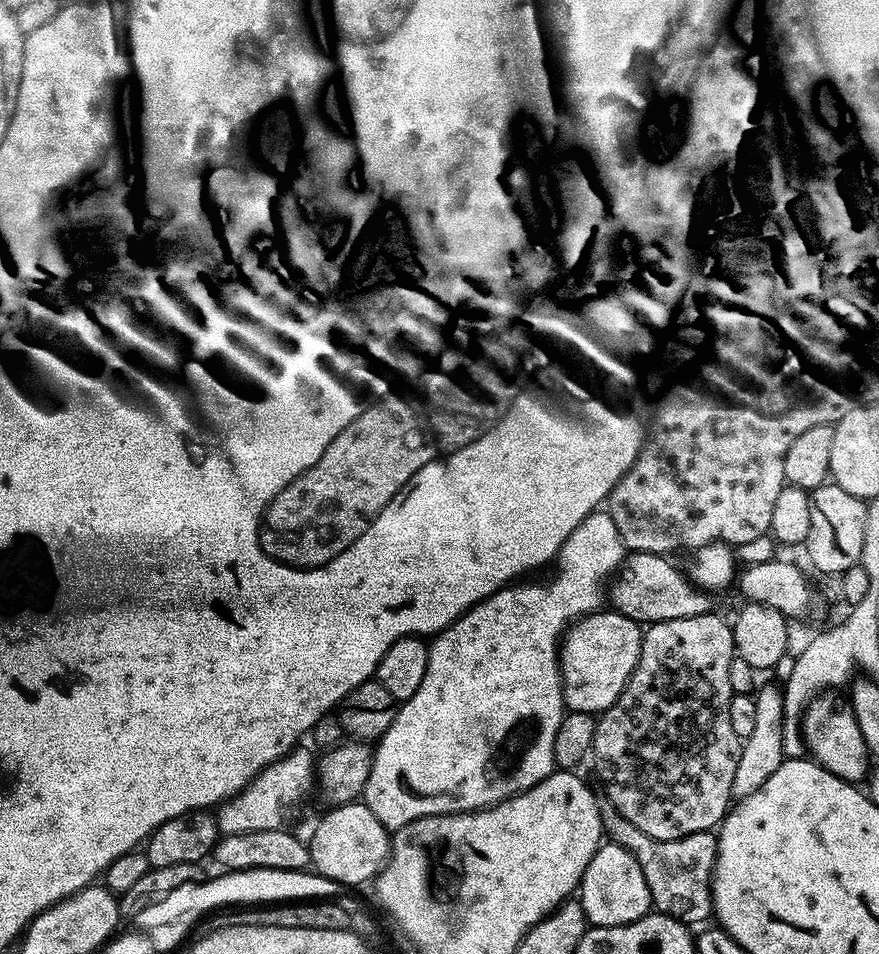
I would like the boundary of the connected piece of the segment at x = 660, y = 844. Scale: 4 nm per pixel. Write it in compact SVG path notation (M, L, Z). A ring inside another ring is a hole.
M589 763L588 769L583 769L582 775L586 786L594 794L594 802L600 811L600 821L604 827L604 840L609 844L616 844L626 849L629 854L633 856L634 861L638 864L638 869L642 870L642 876L648 887L651 903L657 908L674 914L674 918L682 918L689 922L697 922L696 920L702 919L703 916L707 917L709 915L708 871L711 868L712 862L713 833L709 831L708 828L695 828L690 832L684 832L681 835L671 836L670 838L658 838L657 836L646 834L629 818L626 812L618 806L618 802L615 798L608 793L608 787L596 763Z

